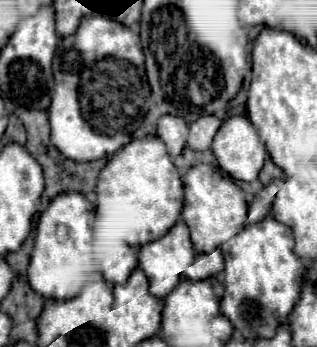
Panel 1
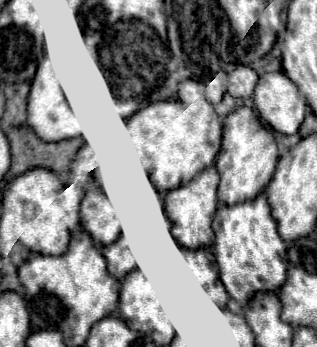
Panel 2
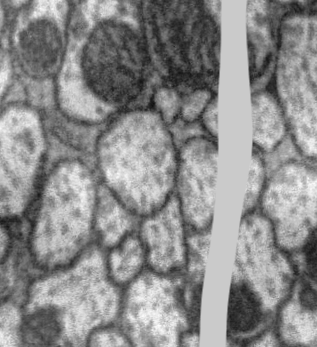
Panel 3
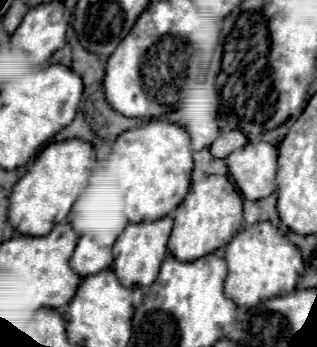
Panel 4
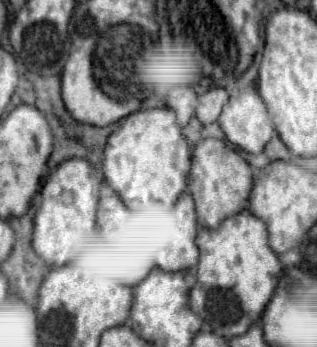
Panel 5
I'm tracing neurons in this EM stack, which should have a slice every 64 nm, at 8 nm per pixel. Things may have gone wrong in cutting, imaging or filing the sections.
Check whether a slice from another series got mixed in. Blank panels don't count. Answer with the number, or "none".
none

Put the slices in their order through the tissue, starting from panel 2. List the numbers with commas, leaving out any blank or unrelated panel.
2, 1, 5, 3, 4

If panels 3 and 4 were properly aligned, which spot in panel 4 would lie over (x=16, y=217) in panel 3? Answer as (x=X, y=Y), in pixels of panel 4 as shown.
(x=7, y=164)

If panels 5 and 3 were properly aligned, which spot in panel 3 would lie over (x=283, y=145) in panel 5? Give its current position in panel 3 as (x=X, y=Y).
(x=296, y=146)

